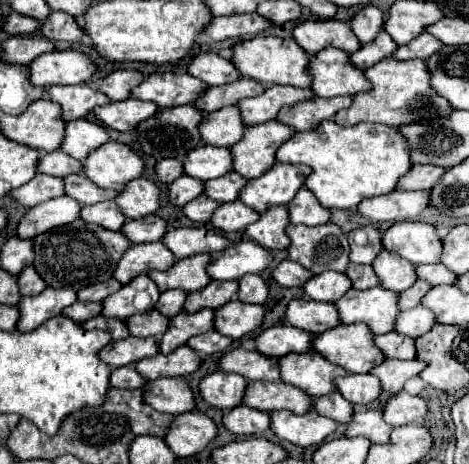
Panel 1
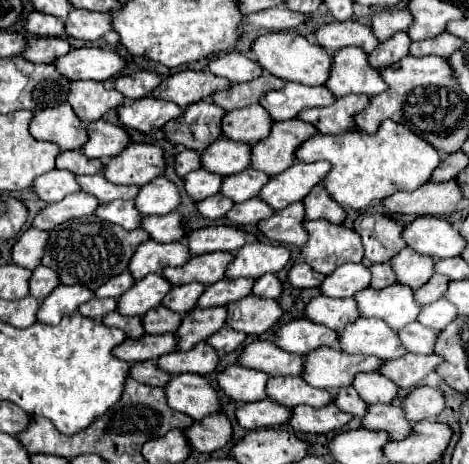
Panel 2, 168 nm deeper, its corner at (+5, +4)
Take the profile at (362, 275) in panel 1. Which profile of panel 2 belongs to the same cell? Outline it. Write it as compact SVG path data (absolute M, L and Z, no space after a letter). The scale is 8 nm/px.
M382 263L382 265L370 265L372 271L372 289L384 289L396 283L396 273L392 271L390 263Z

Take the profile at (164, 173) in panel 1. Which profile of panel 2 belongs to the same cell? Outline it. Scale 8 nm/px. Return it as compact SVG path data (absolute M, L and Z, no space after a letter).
M184 149L180 155L176 155L176 173L180 177L186 177L186 173L200 169L200 151Z

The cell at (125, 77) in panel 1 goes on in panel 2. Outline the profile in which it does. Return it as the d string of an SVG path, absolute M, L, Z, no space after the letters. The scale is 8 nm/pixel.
M136 71L132 75L122 75L116 79L116 89L126 97L126 99L142 99L150 97L154 87L162 83L162 77L152 73L152 71Z

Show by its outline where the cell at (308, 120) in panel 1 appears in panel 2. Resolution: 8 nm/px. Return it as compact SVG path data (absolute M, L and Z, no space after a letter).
M346 95L346 97L340 97L330 107L308 109L308 111L302 111L298 117L302 121L308 121L308 123L316 125L316 129L320 133L336 135L336 133L356 129L354 115L364 111L368 107L368 103L370 103L368 95Z

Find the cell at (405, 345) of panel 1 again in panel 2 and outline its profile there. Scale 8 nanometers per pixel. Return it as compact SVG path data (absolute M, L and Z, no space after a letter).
M410 323L408 327L400 329L398 335L410 353L424 353L424 355L434 353L438 331L432 331L422 323Z

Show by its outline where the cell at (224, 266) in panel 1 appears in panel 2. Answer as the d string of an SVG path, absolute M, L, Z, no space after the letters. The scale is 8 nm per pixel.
M248 243L234 253L234 261L228 265L226 277L252 277L258 279L266 273L278 273L290 261L290 249L272 243Z

